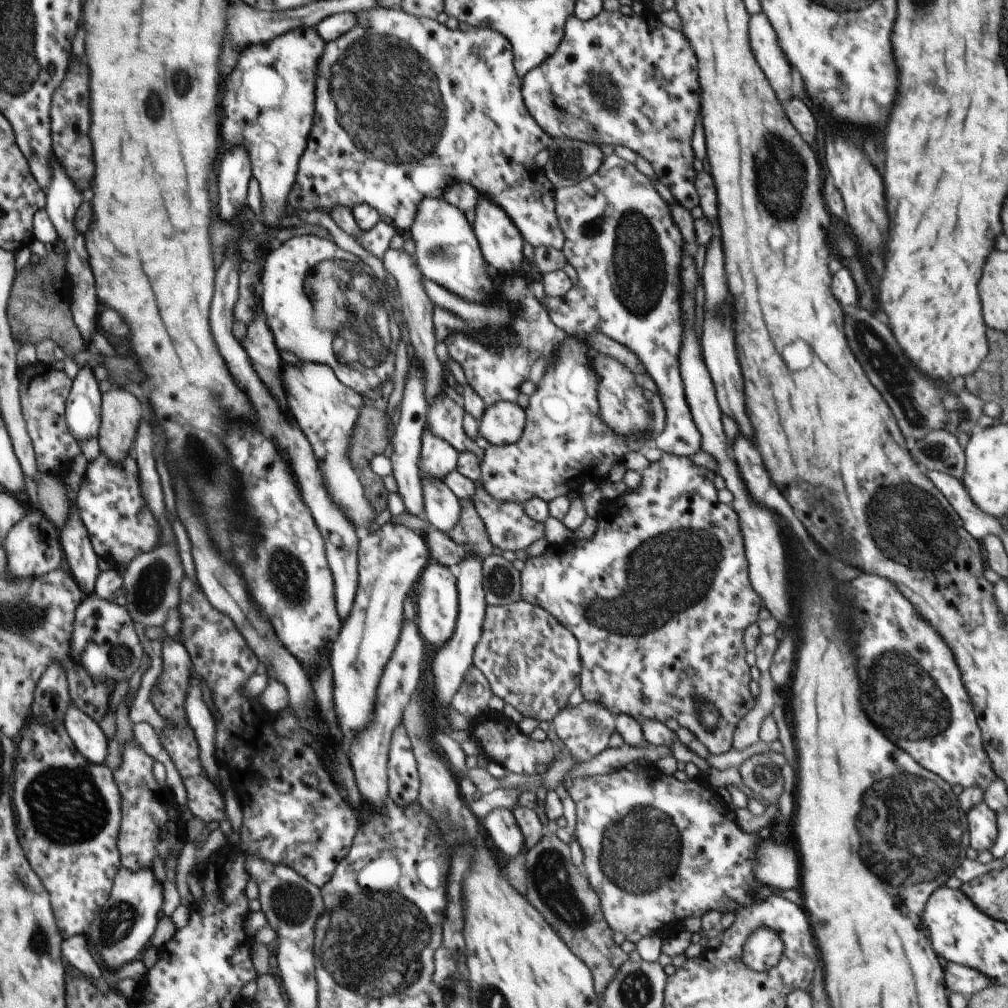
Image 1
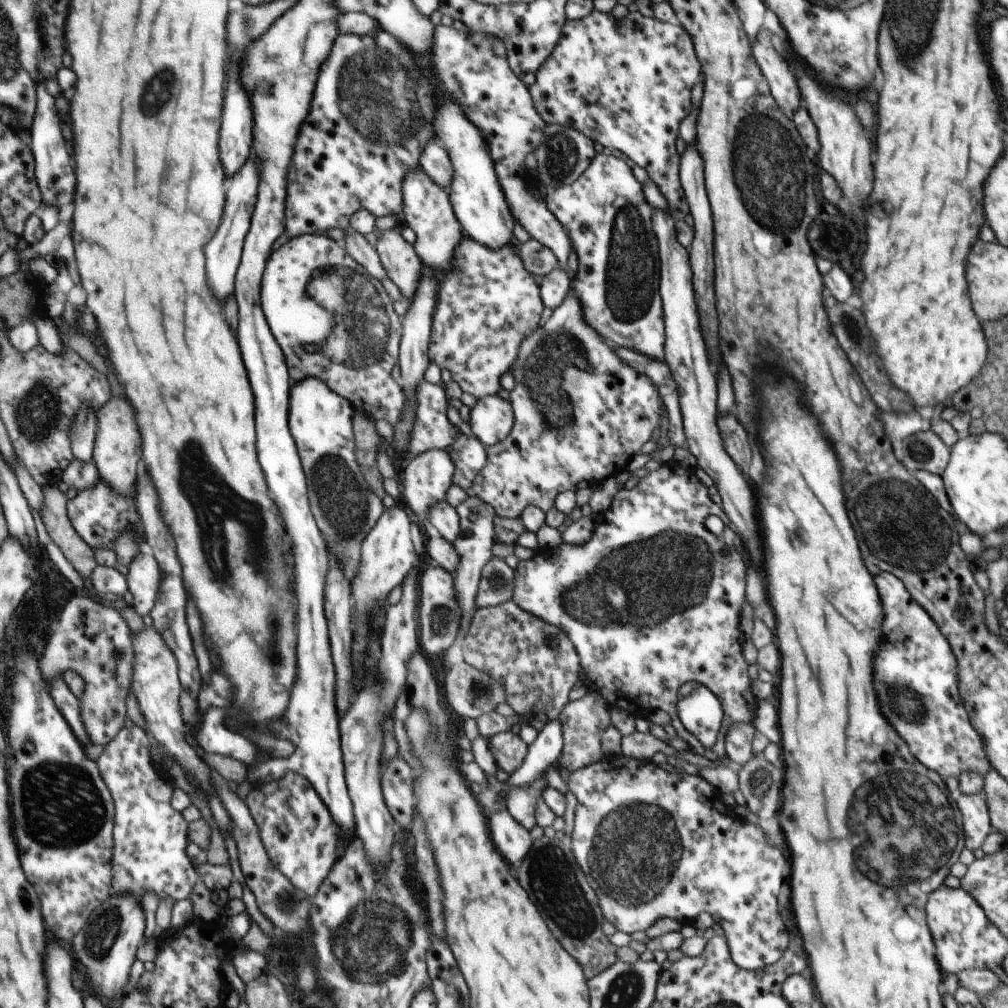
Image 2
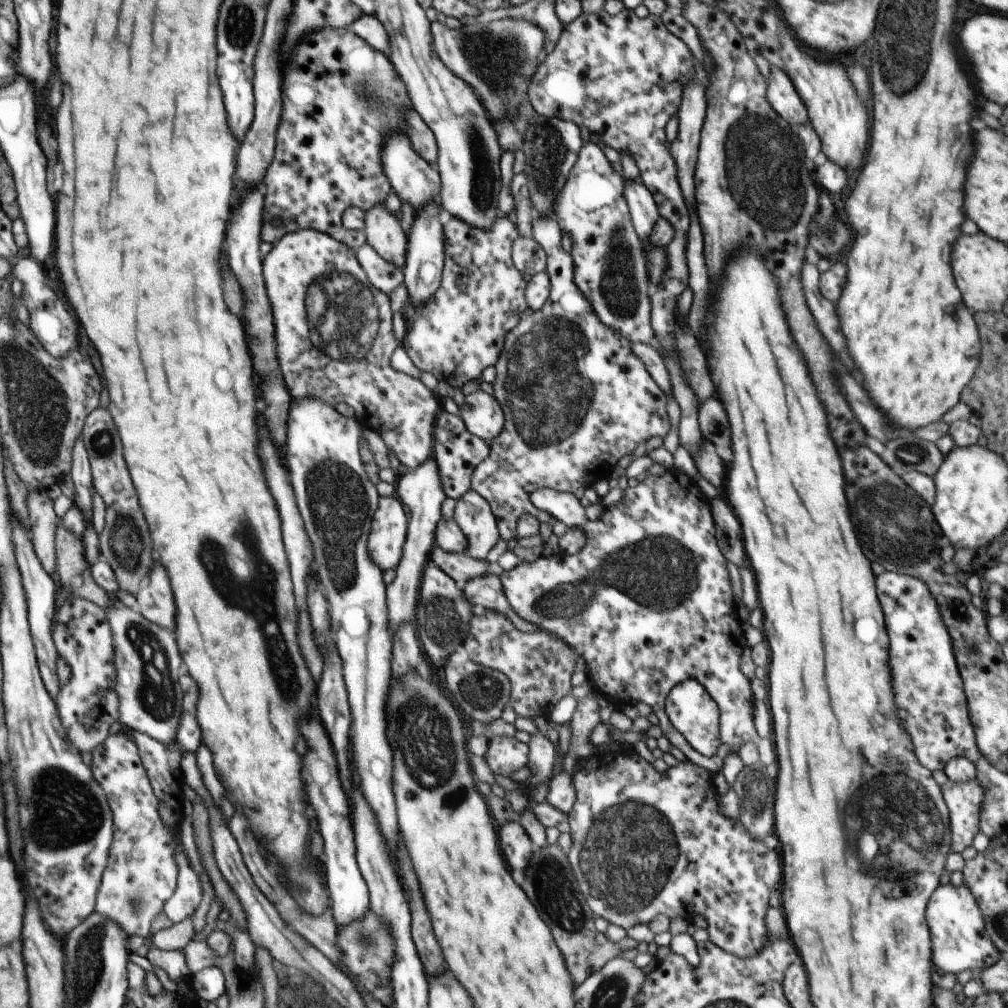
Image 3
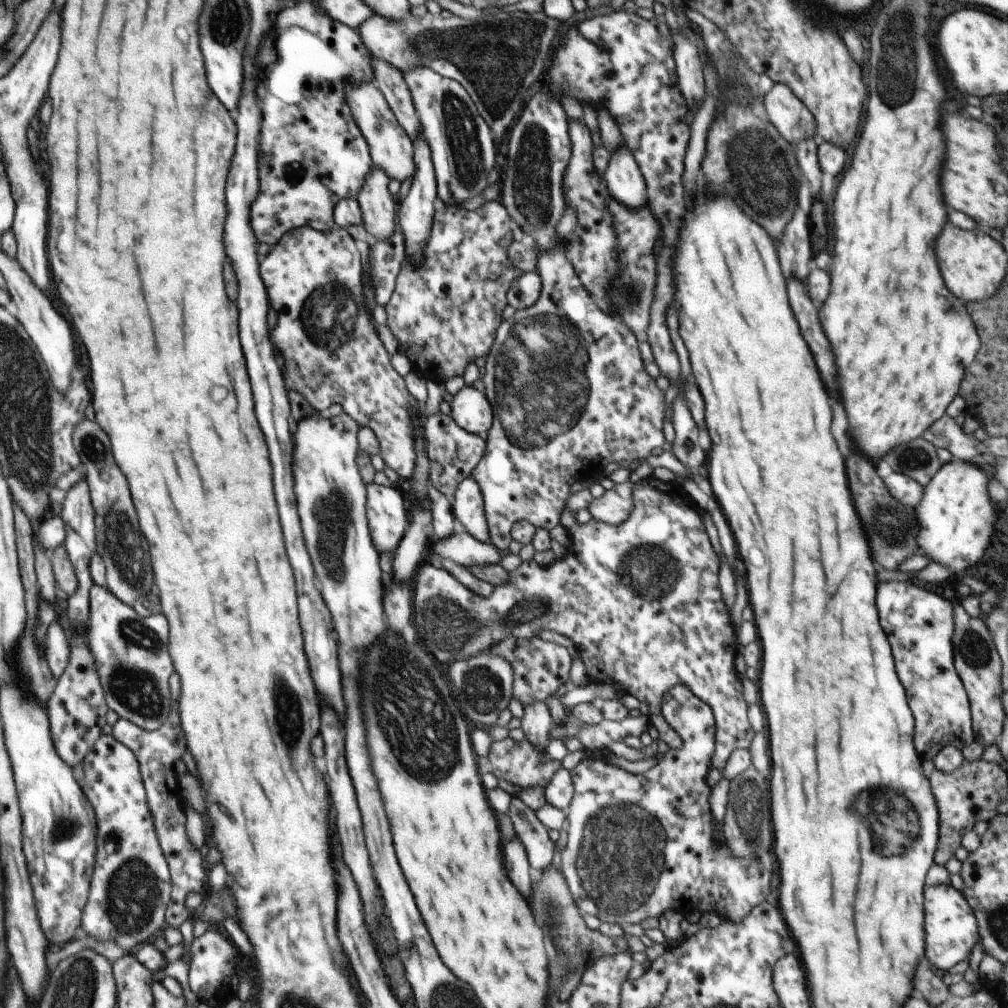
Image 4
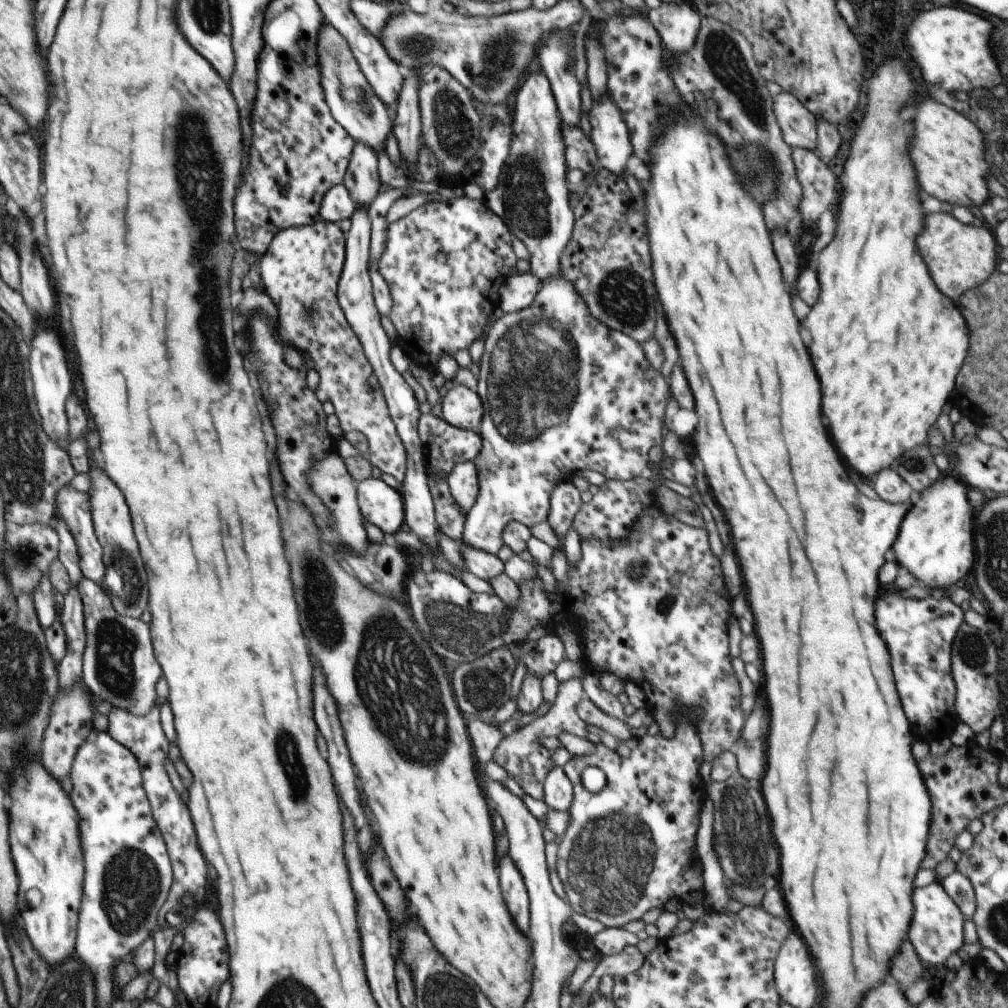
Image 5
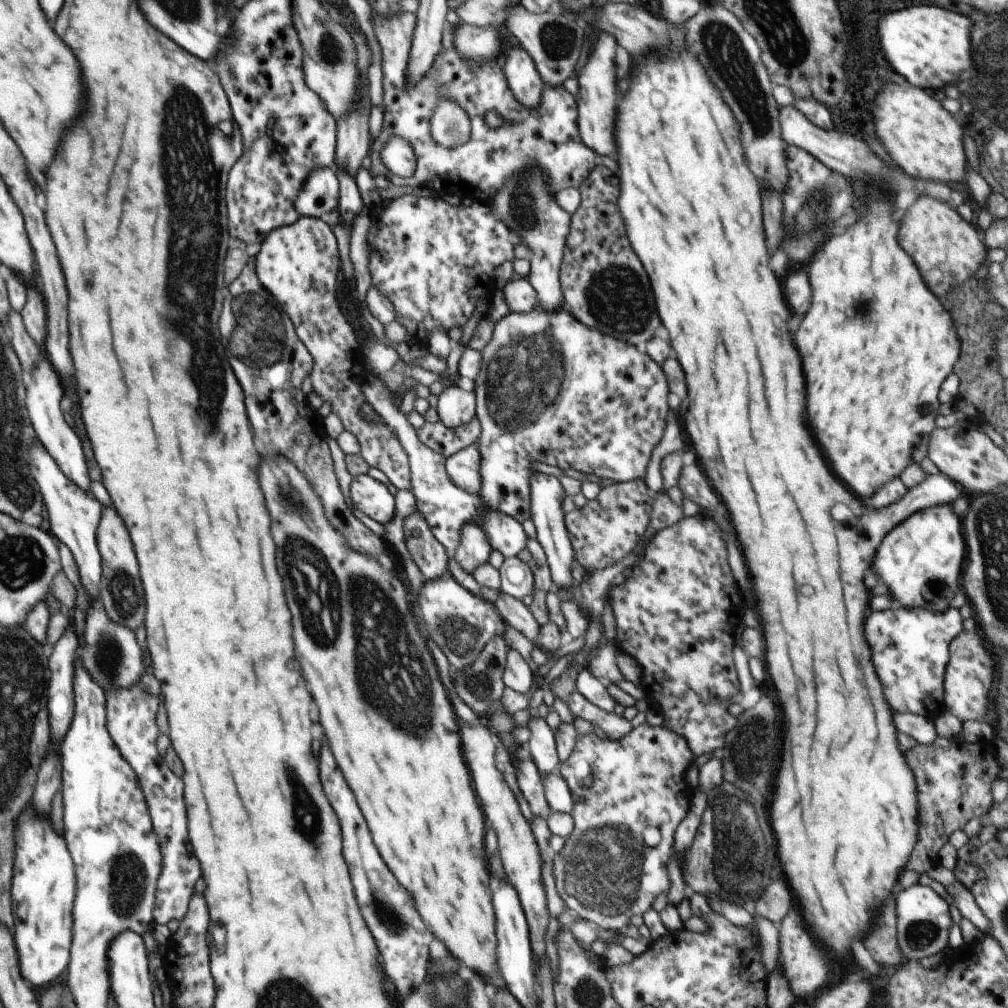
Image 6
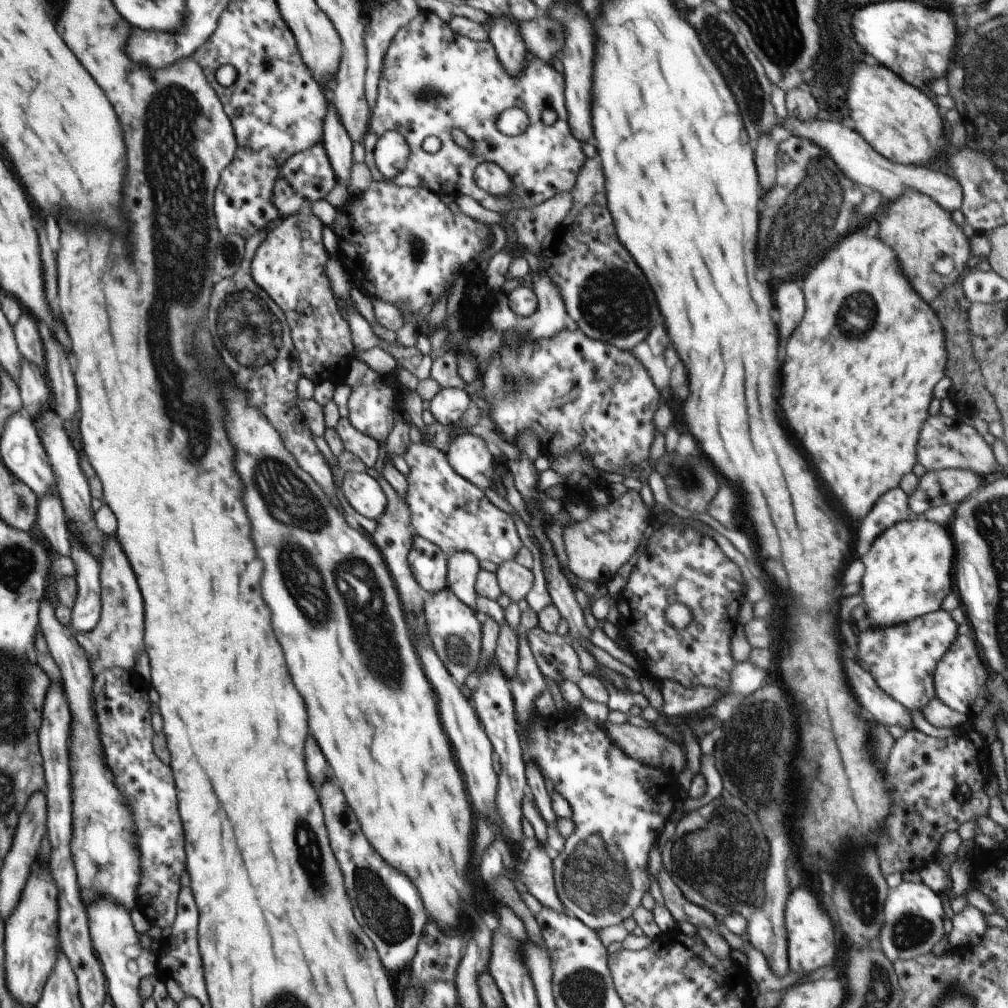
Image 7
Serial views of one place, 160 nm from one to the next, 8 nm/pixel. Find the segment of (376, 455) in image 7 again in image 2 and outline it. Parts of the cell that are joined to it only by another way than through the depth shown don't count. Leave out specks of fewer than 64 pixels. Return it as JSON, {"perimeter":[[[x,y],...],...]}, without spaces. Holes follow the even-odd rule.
{"perimeter":[[[310,233],[300,235],[299,237],[292,237],[278,250],[272,251],[267,260],[261,280],[261,307],[268,326],[282,349],[290,378],[295,382],[303,381],[308,377],[319,378],[320,381],[327,384],[329,389],[347,398],[355,411],[366,413],[372,418],[376,418],[376,420],[382,417],[394,426],[397,425],[397,420],[401,417],[402,409],[405,409],[405,406],[409,405],[410,398],[408,398],[408,395],[405,394],[402,387],[398,385],[398,382],[392,378],[392,374],[390,373],[392,368],[396,366],[396,363],[399,362],[399,342],[403,329],[403,324],[398,314],[394,311],[392,302],[381,281],[368,273],[364,266],[360,266],[343,249],[341,243],[330,239],[325,234],[317,235],[316,233]],[[422,381],[417,386],[412,400],[415,402],[415,427],[407,454],[402,457],[410,462],[414,457],[430,449],[446,449],[459,435],[460,430],[448,417],[450,397],[444,385]]]}

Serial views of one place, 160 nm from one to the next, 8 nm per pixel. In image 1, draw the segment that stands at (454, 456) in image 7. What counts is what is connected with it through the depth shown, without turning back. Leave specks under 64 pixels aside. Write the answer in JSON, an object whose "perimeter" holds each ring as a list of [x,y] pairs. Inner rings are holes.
{"perimeter":[[[466,555],[460,564],[460,575],[457,577],[458,612],[454,632],[443,646],[438,648],[434,660],[432,660],[432,676],[434,676],[434,696],[439,704],[446,707],[451,706],[453,696],[460,690],[464,677],[473,664],[475,646],[482,634],[487,602],[482,586],[483,564],[475,555]]]}

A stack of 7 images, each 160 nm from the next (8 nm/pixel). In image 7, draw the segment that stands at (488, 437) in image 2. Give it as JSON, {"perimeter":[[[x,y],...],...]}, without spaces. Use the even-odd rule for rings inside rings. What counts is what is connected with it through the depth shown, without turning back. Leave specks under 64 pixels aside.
{"perimeter":[[[444,387],[430,402],[436,421],[447,429],[456,426],[470,406],[470,395],[461,388]]]}

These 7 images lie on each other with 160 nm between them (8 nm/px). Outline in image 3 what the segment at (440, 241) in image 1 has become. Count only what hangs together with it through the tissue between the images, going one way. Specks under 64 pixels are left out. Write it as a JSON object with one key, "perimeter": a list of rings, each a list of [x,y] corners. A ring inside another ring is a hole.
{"perimeter":[[[391,131],[384,140],[381,161],[384,172],[390,181],[393,192],[401,202],[408,202],[414,211],[422,209],[429,203],[436,203],[441,189],[439,172],[429,162],[419,157],[410,146],[409,138],[402,131]]]}

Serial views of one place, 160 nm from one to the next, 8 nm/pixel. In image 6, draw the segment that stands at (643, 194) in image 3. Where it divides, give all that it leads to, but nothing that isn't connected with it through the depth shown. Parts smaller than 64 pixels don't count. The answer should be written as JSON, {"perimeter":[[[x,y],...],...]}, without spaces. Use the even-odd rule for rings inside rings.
{"perimeter":[[[600,32],[600,40],[596,44],[596,50],[590,54],[590,60],[580,80],[580,92],[578,92],[578,120],[579,133],[582,142],[600,156],[614,156],[616,142],[614,142],[614,118],[616,118],[616,38],[608,32]],[[612,138],[612,140],[610,140]]]}

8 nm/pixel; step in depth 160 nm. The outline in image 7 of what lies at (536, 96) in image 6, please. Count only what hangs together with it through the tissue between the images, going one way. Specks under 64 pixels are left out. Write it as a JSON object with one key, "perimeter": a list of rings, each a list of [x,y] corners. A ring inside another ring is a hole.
{"perimeter":[[[492,17],[489,40],[494,45],[496,56],[502,66],[517,77],[527,65],[527,46],[519,31],[519,26],[510,19],[496,19]]]}

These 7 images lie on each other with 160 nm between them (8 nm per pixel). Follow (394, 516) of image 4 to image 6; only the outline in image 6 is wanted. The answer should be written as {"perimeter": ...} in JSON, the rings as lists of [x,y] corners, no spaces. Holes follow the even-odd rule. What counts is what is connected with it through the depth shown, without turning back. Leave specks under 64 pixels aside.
{"perimeter":[[[367,474],[353,477],[351,496],[360,512],[380,524],[387,525],[395,516],[395,496],[385,484]]]}

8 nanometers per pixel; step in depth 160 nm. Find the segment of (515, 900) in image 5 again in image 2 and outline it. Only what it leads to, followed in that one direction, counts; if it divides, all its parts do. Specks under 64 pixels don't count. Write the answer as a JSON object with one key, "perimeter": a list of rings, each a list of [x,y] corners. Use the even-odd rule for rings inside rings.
{"perimeter":[[[502,808],[487,813],[487,825],[492,840],[508,864],[522,861],[531,849],[533,840],[526,830],[509,812]]]}

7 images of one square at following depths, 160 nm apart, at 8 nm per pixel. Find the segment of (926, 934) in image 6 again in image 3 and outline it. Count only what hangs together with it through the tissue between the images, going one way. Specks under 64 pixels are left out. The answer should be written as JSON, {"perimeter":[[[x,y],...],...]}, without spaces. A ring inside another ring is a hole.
{"perimeter":[[[950,882],[938,886],[927,902],[926,922],[931,934],[932,962],[940,972],[956,974],[971,970],[979,973],[1003,956],[986,932],[985,920],[974,895],[963,884],[954,886]]]}

